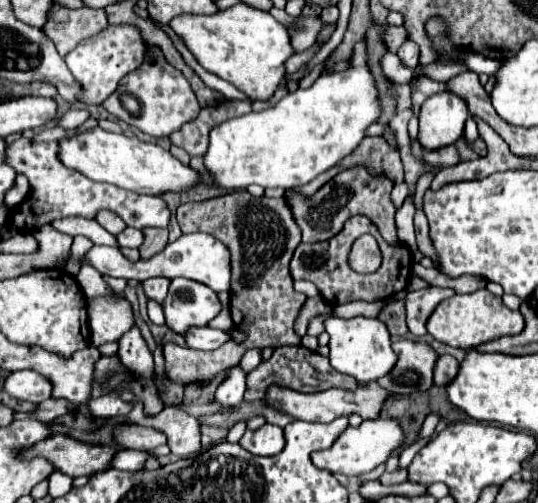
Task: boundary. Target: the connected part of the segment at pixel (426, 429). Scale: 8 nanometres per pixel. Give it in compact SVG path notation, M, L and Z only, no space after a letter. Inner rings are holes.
M428 414L426 420L424 420L424 424L422 424L422 428L420 428L420 432L418 432L418 438L422 438L422 440L430 438L438 422L440 422L440 416L438 414Z

